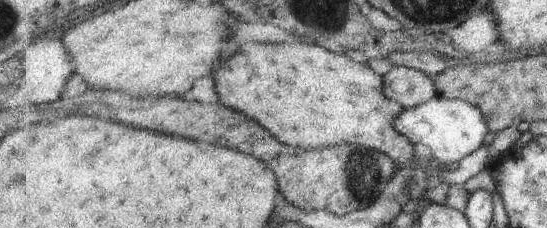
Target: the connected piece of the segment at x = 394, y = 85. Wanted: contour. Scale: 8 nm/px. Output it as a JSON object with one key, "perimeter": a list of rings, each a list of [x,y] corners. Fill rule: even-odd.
{"perimeter":[[[393,67],[383,76],[383,93],[390,99],[414,108],[437,96],[433,77],[410,67]]]}

